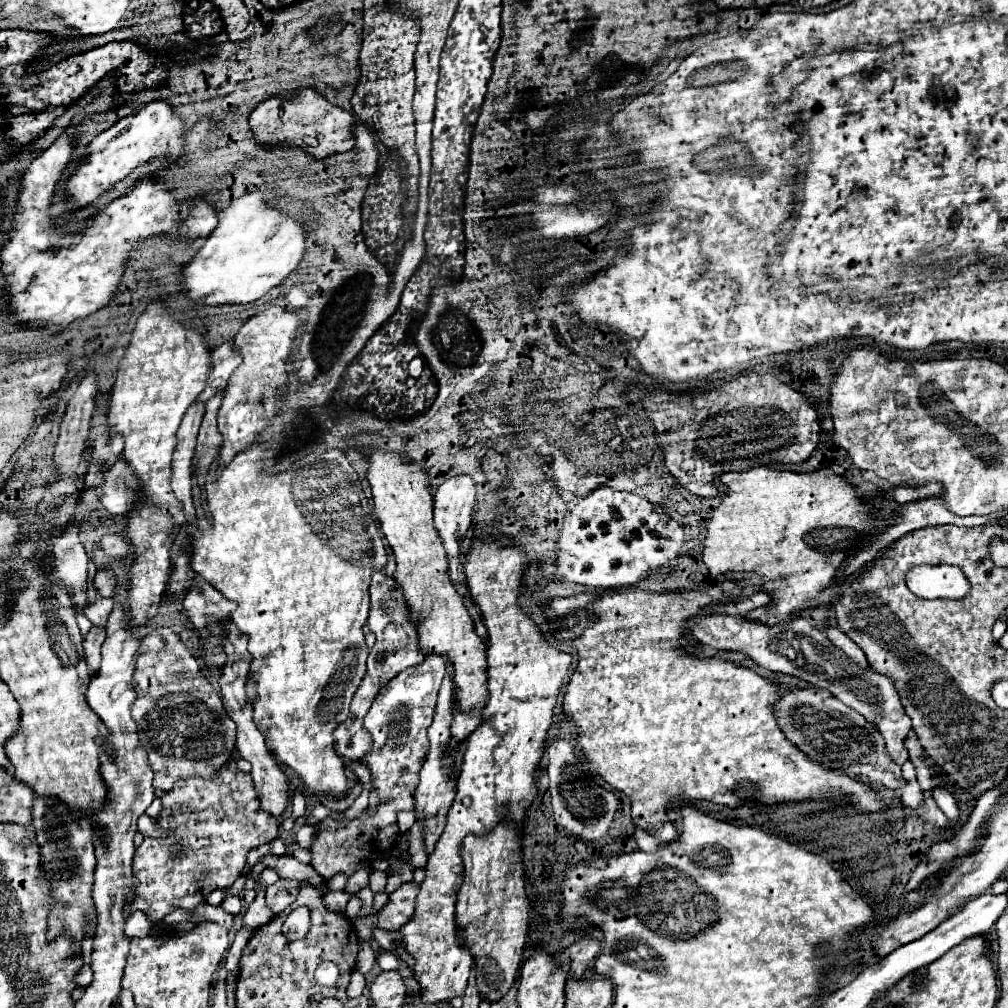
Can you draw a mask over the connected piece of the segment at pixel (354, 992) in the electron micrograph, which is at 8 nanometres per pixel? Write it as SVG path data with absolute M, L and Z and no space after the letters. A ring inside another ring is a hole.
M353 971L353 973L351 973L351 981L349 981L349 985L347 985L347 997L361 997L363 989L365 989L365 977L363 977L359 971Z

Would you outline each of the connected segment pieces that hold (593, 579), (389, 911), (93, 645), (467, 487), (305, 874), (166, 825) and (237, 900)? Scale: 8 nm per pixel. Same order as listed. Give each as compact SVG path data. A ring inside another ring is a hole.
M599 487L583 499L571 499L561 527L561 539L557 549L559 571L567 581L581 583L595 589L633 589L637 583L647 579L651 573L665 567L679 555L683 547L683 527L673 521L661 505L653 505L647 499L617 491L611 487Z
M415 881L401 883L399 889L395 889L389 897L389 903L379 913L379 927L381 929L401 929L413 913L415 913L415 897L417 897L419 885Z
M93 625L93 627L91 627L91 631L87 633L85 641L83 641L85 661L87 661L89 669L93 669L93 671L97 671L97 669L99 669L99 659L101 659L101 655L99 655L99 649L101 649L101 643L103 643L103 639L105 639L105 629L103 629L103 627L97 627L97 625Z
M455 475L433 491L435 527L449 559L459 555L459 539L471 525L477 485L469 475Z
M269 853L269 855L261 857L261 863L265 863L267 869L277 871L281 879L297 879L297 881L307 879L313 885L315 883L319 885L319 881L323 881L323 879L319 879L319 873L315 873L311 865L305 865L291 855L271 855Z
M233 759L227 761L211 779L191 777L177 781L161 801L163 809L157 823L165 833L171 833L175 841L181 841L189 855L183 859L177 857L173 869L173 863L165 861L171 857L169 841L143 839L137 847L133 857L137 883L129 913L143 911L151 921L161 921L175 907L183 907L191 913L199 903L207 901L207 895L213 889L229 889L241 877L247 853L277 837L277 819L263 811L251 775L239 771Z
M227 895L227 897L223 899L221 907L223 907L227 913L233 913L233 915L237 915L237 913L241 911L243 903L241 903L241 897L239 897L239 895Z

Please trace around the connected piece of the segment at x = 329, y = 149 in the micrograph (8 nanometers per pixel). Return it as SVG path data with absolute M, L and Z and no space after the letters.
M297 87L297 91L291 97L269 97L263 103L259 103L249 119L251 131L255 139L263 145L267 143L279 143L285 141L289 145L297 145L311 153L317 159L329 157L333 153L349 151L355 147L355 129L357 117L353 111L345 111L325 99L325 95L319 95L313 87Z

